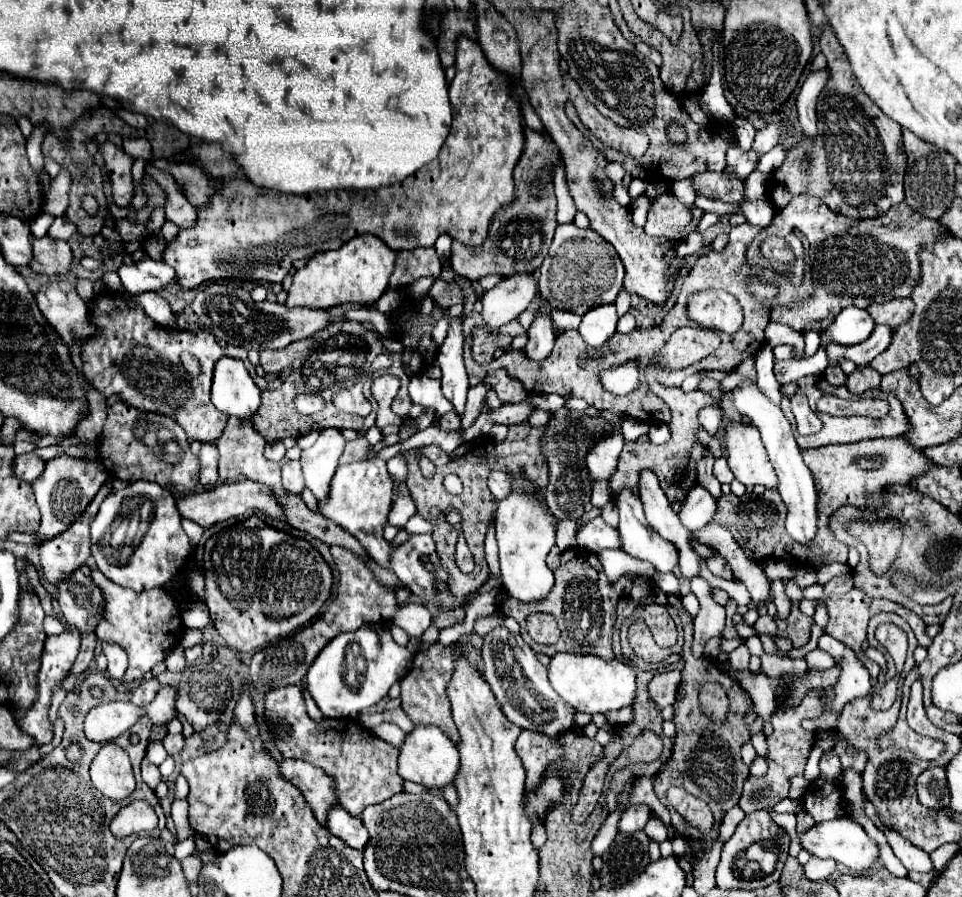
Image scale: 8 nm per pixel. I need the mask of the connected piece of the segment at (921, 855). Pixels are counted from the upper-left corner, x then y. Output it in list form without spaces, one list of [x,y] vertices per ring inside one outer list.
[[[862,793],[862,797],[864,797],[866,815],[868,815],[868,817],[874,821],[874,825],[886,835],[886,839],[888,839],[888,843],[890,843],[894,855],[902,861],[902,865],[904,865],[908,871],[922,871],[922,873],[932,871],[934,865],[932,865],[932,861],[930,861],[930,855],[928,855],[926,851],[922,851],[920,847],[912,845],[908,839],[902,839],[900,835],[896,835],[894,829],[888,829],[886,823],[882,823],[882,821],[878,819],[878,813],[874,811],[874,805],[866,799],[864,793]]]

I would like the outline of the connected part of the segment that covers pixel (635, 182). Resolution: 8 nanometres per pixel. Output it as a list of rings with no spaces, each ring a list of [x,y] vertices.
[[[632,177],[632,181],[630,181],[630,195],[632,195],[632,201],[636,199],[636,197],[640,197],[644,191],[646,191],[646,187],[648,187],[650,183],[646,181],[646,179],[640,179],[640,177]]]

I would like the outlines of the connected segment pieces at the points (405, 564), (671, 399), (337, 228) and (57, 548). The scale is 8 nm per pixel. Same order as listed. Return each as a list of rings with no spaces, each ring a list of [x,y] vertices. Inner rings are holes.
[[[412,535],[406,543],[392,549],[392,571],[404,587],[408,587],[422,603],[440,603],[434,575],[420,563],[420,557],[434,553],[432,535]]]
[[[646,375],[646,383],[650,387],[650,391],[654,391],[654,395],[658,395],[660,399],[666,401],[666,405],[670,405],[672,411],[672,421],[668,423],[670,427],[670,439],[664,445],[654,445],[652,441],[646,443],[638,443],[638,441],[626,441],[622,455],[618,459],[618,467],[614,471],[614,475],[610,477],[610,487],[612,487],[612,495],[616,497],[618,491],[622,491],[624,487],[632,489],[634,493],[638,493],[638,477],[640,471],[650,469],[656,473],[662,491],[666,493],[666,497],[670,501],[678,501],[684,503],[684,499],[688,497],[688,491],[696,485],[696,473],[698,473],[698,461],[704,459],[706,453],[706,445],[700,443],[698,439],[698,431],[702,429],[700,421],[698,421],[698,411],[712,405],[718,407],[718,399],[710,397],[708,393],[682,393],[680,389],[664,389],[662,385],[658,385],[654,379],[650,379],[650,375]],[[690,473],[690,483],[684,483],[686,477]]]
[[[468,37],[458,39],[454,67],[456,67],[456,77],[450,83],[452,127],[438,157],[438,173],[432,173],[432,177],[416,173],[398,185],[390,185],[382,189],[338,191],[340,201],[322,201],[326,195],[318,195],[318,193],[282,195],[272,191],[272,197],[268,197],[268,189],[250,183],[242,175],[242,171],[236,171],[230,157],[222,151],[218,143],[192,145],[186,153],[186,161],[204,169],[204,173],[214,181],[224,179],[224,185],[212,195],[208,205],[196,207],[196,213],[198,213],[196,225],[190,229],[178,229],[178,235],[166,245],[162,253],[162,261],[176,271],[176,281],[180,289],[194,289],[202,283],[220,281],[220,279],[280,283],[292,269],[294,261],[308,259],[320,251],[338,249],[348,239],[364,233],[372,233],[380,237],[394,251],[432,247],[438,235],[442,233],[448,233],[452,239],[458,239],[466,245],[484,243],[492,215],[502,205],[514,199],[512,171],[522,155],[522,143],[524,143],[520,103],[510,95],[508,77],[496,71],[486,61],[480,45],[474,43],[472,39]]]
[[[104,483],[102,489],[96,493],[94,501],[86,507],[86,511],[80,515],[78,521],[72,523],[72,527],[68,527],[66,531],[62,531],[62,535],[56,535],[54,539],[48,539],[46,543],[40,545],[40,567],[44,569],[44,575],[46,579],[52,583],[52,585],[58,585],[62,579],[66,579],[68,575],[72,575],[78,567],[82,567],[86,563],[86,559],[90,557],[90,529],[88,525],[92,523],[94,515],[98,513],[98,507],[100,503],[112,493],[112,487],[110,483]]]

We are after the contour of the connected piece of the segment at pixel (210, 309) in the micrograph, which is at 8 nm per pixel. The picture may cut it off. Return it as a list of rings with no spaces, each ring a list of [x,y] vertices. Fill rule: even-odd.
[[[212,283],[206,289],[198,291],[190,307],[198,315],[200,325],[206,327],[206,331],[210,331],[220,343],[238,345],[256,351],[282,349],[294,341],[308,339],[314,333],[326,329],[334,319],[334,315],[330,315],[328,311],[316,311],[310,307],[290,309],[286,305],[270,303],[270,301],[254,303],[248,291],[230,285],[218,285],[218,283]]]

